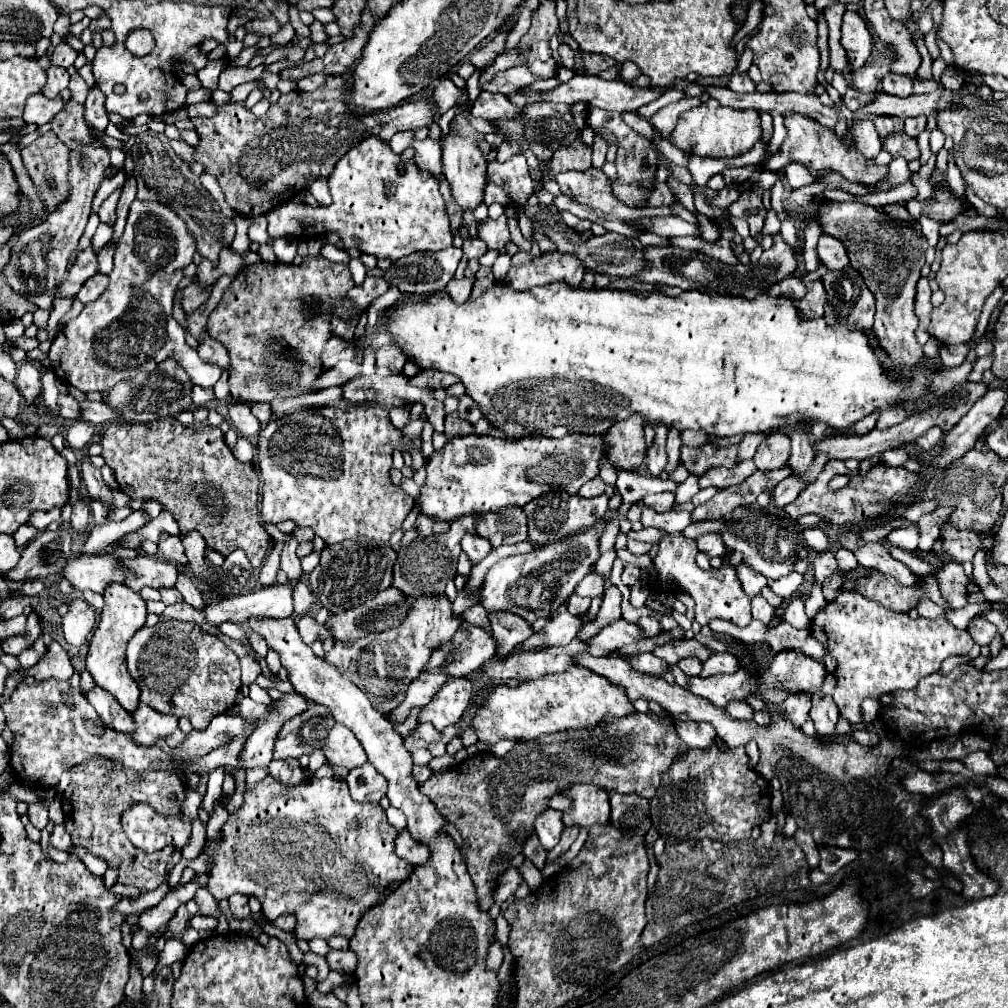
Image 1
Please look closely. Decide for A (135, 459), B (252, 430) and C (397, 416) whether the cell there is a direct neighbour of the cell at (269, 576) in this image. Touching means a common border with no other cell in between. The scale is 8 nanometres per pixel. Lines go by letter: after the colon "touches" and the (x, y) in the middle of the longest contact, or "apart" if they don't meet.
A: touches (266, 554)
B: apart
C: apart

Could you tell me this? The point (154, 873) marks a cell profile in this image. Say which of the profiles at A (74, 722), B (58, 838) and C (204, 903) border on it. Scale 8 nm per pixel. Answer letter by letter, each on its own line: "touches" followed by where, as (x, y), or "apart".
A: touches (114, 762)
B: touches (68, 833)
C: apart

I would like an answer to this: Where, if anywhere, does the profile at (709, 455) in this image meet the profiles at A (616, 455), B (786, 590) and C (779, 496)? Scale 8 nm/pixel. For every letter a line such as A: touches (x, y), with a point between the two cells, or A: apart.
A: apart
B: apart
C: apart

